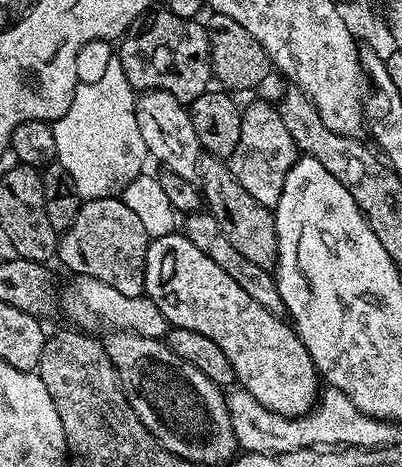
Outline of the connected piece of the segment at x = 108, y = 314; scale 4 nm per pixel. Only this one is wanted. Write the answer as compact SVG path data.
M76 275L71 284L71 292L62 293L61 308L64 308L80 329L105 327L106 330L118 330L120 332L136 332L145 338L154 340L166 337L169 331L167 319L157 310L154 302L146 296L126 296L121 294L112 284L101 282L92 276Z

